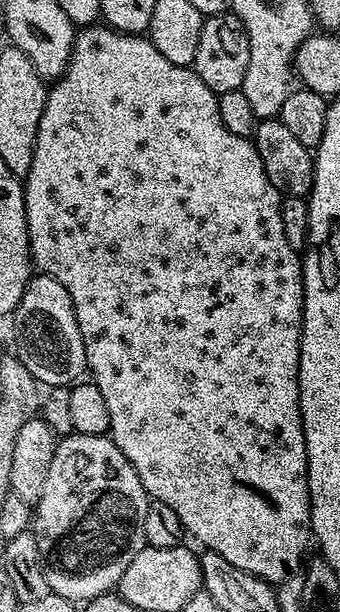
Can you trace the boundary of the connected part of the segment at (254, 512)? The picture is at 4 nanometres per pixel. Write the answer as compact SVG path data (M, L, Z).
M84 26L84 27L81 27L81 28L80 28L80 29L79 29L79 31L77 31L77 34L76 34L76 41L75 41L75 42L74 42L74 46L73 46L73 47L72 47L72 57L71 57L71 58L70 58L70 62L69 62L69 63L68 63L68 69L66 69L66 71L65 71L65 72L64 72L64 74L63 74L63 76L61 76L61 77L60 77L60 79L59 79L59 80L57 80L57 81L55 81L55 83L53 83L53 84L52 84L52 85L51 85L51 87L49 87L49 88L48 88L48 97L47 97L47 98L46 98L46 106L45 106L45 107L44 107L44 109L43 109L43 110L42 110L42 122L38 122L38 134L37 134L37 135L36 135L36 141L35 141L35 142L34 142L34 162L30 162L30 170L29 170L29 171L28 171L28 174L27 174L27 176L25 176L25 177L23 177L23 180L22 180L22 183L23 183L23 185L24 185L24 205L25 205L25 206L26 206L26 222L27 222L27 223L28 223L28 245L29 245L29 246L30 246L30 254L31 254L31 255L32 255L32 262L33 262L33 265L34 265L34 268L35 268L35 271L36 271L36 272L37 272L37 273L40 273L40 274L43 274L43 275L45 275L45 276L49 276L49 277L50 277L50 278L54 278L54 279L55 279L55 280L57 280L57 281L58 281L58 282L62 282L62 286L66 286L66 294L70 294L70 298L71 298L71 299L72 299L72 301L73 301L73 302L74 302L74 314L75 314L75 315L76 315L76 317L77 317L77 318L78 318L78 330L82 330L82 342L83 342L83 343L84 343L84 345L85 345L85 346L86 346L86 362L87 362L87 363L88 363L88 367L87 367L87 371L88 371L88 372L89 372L89 373L90 373L90 380L91 380L91 383L94 383L94 384L96 384L96 385L97 385L97 386L98 386L98 390L102 390L102 399L104 399L104 401L105 401L105 402L106 402L106 406L107 406L107 408L108 408L108 411L109 411L109 413L110 413L110 426L109 426L109 427L108 427L108 431L109 431L109 433L110 433L110 438L111 438L111 439L112 439L112 440L113 440L113 442L115 442L115 443L116 443L116 445L117 445L117 446L118 446L118 450L122 450L122 454L123 454L123 455L124 455L124 457L125 457L125 458L126 458L126 459L128 459L128 461L129 461L129 462L130 462L130 466L134 466L134 470L135 470L135 471L136 471L136 473L137 473L137 474L138 474L138 478L139 478L139 479L140 479L140 481L141 481L141 482L142 482L142 486L143 486L143 487L144 487L144 491L145 491L145 492L147 492L147 493L148 493L148 495L149 495L149 497L151 497L151 499L154 499L154 500L157 500L157 501L158 501L158 502L166 502L166 506L170 506L170 507L171 507L171 508L172 508L172 509L174 509L174 514L178 514L178 518L179 518L179 519L180 519L180 521L181 521L181 522L182 522L182 526L183 526L183 527L184 527L184 531L185 531L185 533L187 533L187 535L188 535L188 536L189 536L189 537L191 537L191 539L192 539L192 536L193 536L193 538L194 538L194 539L196 539L196 540L197 540L197 542L198 542L198 543L200 543L200 544L202 544L202 545L201 545L201 546L203 546L203 547L204 547L204 548L205 548L205 549L208 549L208 550L210 550L210 551L216 551L216 552L217 552L217 553L218 553L218 554L220 554L220 555L221 555L221 556L222 556L222 558L224 558L224 559L226 559L226 561L228 561L228 562L230 562L230 564L231 564L231 565L233 565L233 566L234 566L234 567L237 567L237 568L238 568L238 570L244 570L244 571L246 571L246 572L247 572L247 573L248 573L248 574L252 574L252 575L254 575L254 576L256 576L256 577L258 577L258 578L259 578L259 579L262 579L262 580L265 580L265 581L266 581L266 583L268 583L268 584L271 584L271 585L273 585L273 586L276 586L276 585L278 585L278 583L279 583L279 582L280 582L280 581L282 581L282 580L284 580L284 579L286 579L286 577L287 577L287 576L288 576L288 575L290 575L290 574L292 574L292 573L293 573L293 572L295 572L295 571L297 571L297 569L299 569L299 568L300 568L300 567L301 567L301 564L300 564L300 559L302 559L302 558L303 558L303 556L304 556L304 551L306 551L306 550L307 550L307 548L308 548L308 540L309 540L309 544L310 544L310 541L311 541L311 540L312 540L312 539L313 539L313 535L312 535L312 519L311 519L311 518L310 518L310 494L309 494L309 493L308 493L308 463L307 463L307 462L306 462L306 438L305 438L305 437L304 437L304 427L303 427L303 426L302 426L302 418L301 418L301 417L300 417L300 387L299 387L299 386L298 386L298 362L299 362L299 361L300 361L300 335L301 335L301 334L302 334L302 322L303 322L303 321L304 321L304 265L303 265L303 263L302 263L302 256L301 256L301 253L300 253L300 252L299 252L299 251L298 251L298 249L296 249L296 248L295 248L295 247L294 247L294 246L290 246L290 242L289 242L289 241L288 241L288 240L287 240L287 239L286 239L286 230L282 230L282 210L281 210L281 209L280 209L280 201L281 201L281 199L282 199L282 195L281 195L281 193L280 193L280 191L279 191L279 190L278 190L278 189L275 189L275 188L274 188L274 186L272 186L272 185L271 185L271 182L270 182L270 179L269 179L269 178L268 178L268 177L267 177L267 176L266 176L266 169L265 169L265 167L264 167L264 166L263 166L263 164L262 164L262 158L260 158L260 157L259 157L259 152L258 152L258 150L257 150L257 149L256 149L256 146L255 146L255 144L253 144L253 141L252 141L252 140L251 140L251 139L249 139L249 137L247 137L247 136L239 136L239 135L238 135L238 134L230 134L230 130L226 130L226 122L222 122L222 114L218 114L218 102L217 102L217 101L216 101L216 98L217 98L217 93L214 93L214 92L212 92L212 91L211 91L211 90L210 90L210 86L206 86L206 82L202 82L202 78L198 78L198 74L197 74L197 73L196 73L196 72L195 72L195 71L194 71L194 70L193 70L193 69L192 69L192 68L191 68L191 67L186 67L186 68L183 68L183 67L182 67L182 66L178 66L178 65L177 65L177 64L175 64L175 63L174 63L174 62L170 62L170 61L169 61L169 60L167 60L167 58L165 58L165 56L164 56L164 55L163 55L163 54L158 54L158 50L157 50L157 49L156 49L156 48L155 48L155 47L154 47L154 46L153 46L153 45L152 45L152 42L151 42L151 40L149 40L149 39L147 39L147 38L145 38L145 37L144 37L144 36L143 36L143 35L140 35L140 34L129 34L129 33L127 33L127 32L118 32L118 31L116 31L116 29L114 29L114 28L110 28L110 27L107 27L107 26Z

